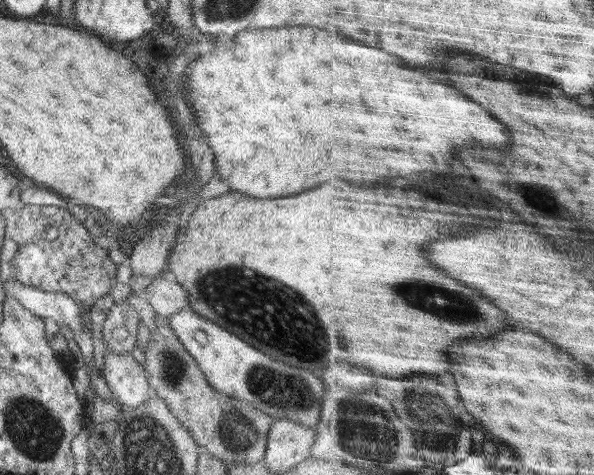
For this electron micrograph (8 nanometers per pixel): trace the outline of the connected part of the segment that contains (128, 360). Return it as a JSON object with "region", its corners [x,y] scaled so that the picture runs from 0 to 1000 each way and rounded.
{"region":[[[178,741],[170,787],[192,829],[192,840],[205,855],[232,857],[259,834],[242,773],[226,756],[221,741]]]}

